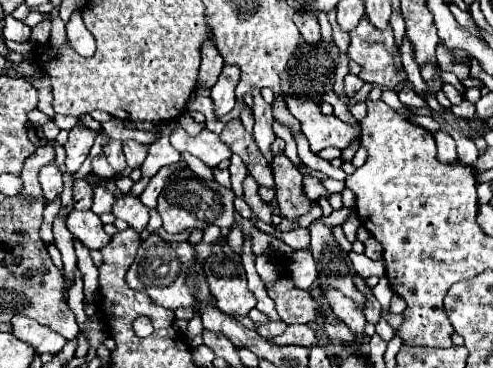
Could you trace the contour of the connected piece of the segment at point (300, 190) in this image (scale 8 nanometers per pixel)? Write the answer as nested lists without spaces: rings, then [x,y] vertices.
[[[284,154],[274,156],[272,172],[276,178],[276,200],[282,218],[296,222],[312,208],[312,200],[304,192],[304,178]]]

